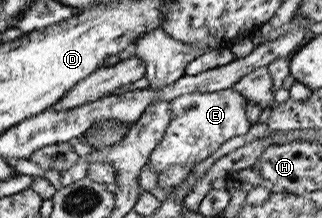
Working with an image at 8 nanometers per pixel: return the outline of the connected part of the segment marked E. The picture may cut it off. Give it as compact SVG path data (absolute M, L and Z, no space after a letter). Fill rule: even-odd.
M233 87L220 91L185 93L169 103L172 111L169 127L148 158L151 168L160 173L180 164L193 168L230 138L250 133L253 126L247 120L245 110L249 104L248 98Z

